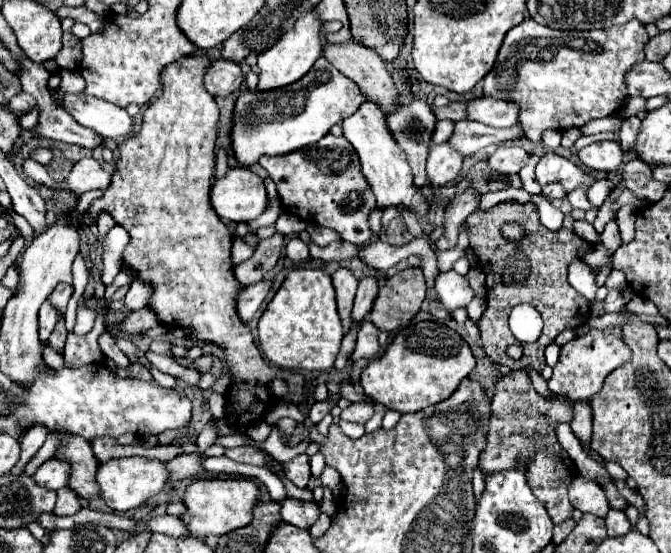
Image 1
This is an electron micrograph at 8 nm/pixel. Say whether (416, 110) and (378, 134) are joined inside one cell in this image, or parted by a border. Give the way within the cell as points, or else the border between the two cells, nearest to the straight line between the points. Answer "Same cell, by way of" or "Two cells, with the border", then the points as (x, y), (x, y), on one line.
Two cells, with the border (384, 113), (385, 125), (388, 126), (393, 141), (396, 141), (396, 144), (405, 152), (405, 157), (407, 157), (408, 164), (412, 169), (413, 177)

